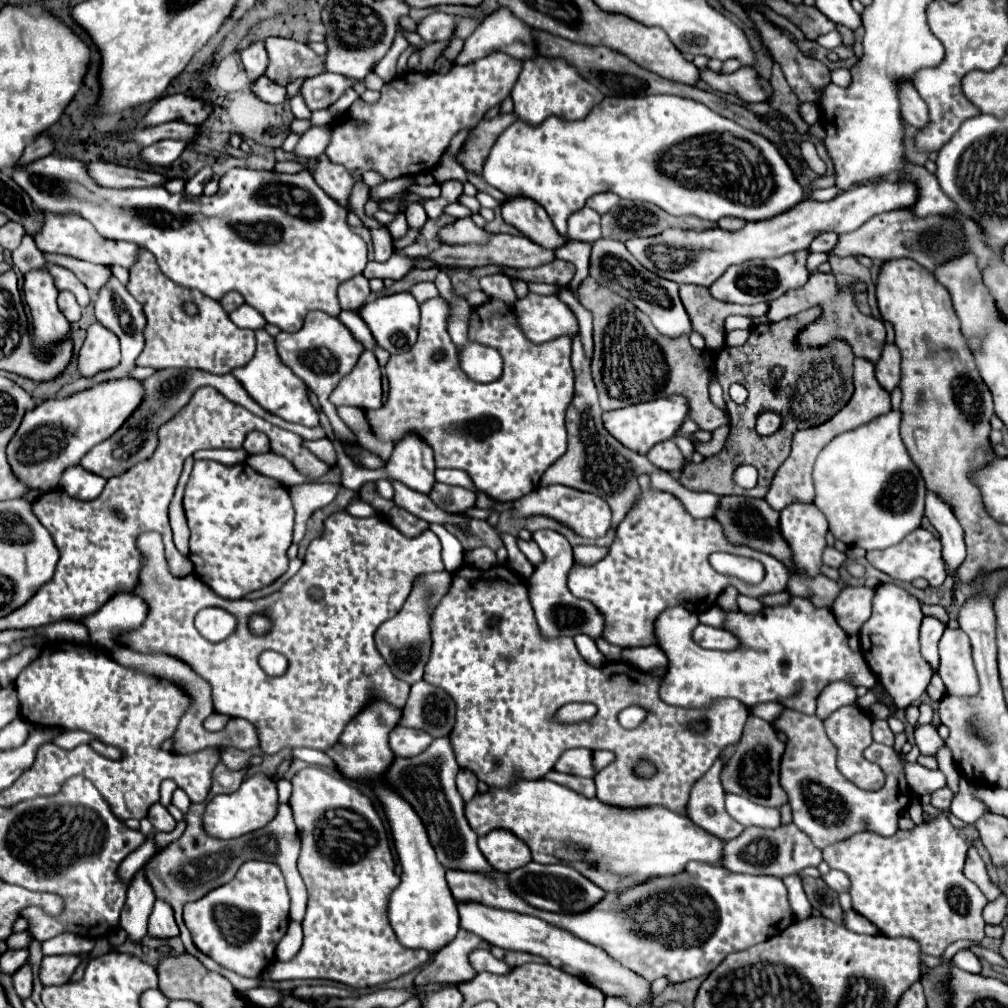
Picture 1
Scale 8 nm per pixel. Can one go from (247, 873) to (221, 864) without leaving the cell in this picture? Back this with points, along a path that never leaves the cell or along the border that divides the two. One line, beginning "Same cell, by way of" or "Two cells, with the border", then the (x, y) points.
Two cells, with the border (202, 899), (214, 888), (223, 886), (232, 880), (238, 868), (248, 860), (260, 860), (276, 864), (283, 872), (286, 884)

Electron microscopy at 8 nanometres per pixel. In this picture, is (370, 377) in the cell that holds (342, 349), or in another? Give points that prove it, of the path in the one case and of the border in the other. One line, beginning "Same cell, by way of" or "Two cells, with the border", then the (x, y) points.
Two cells, with the border (337, 407), (330, 402), (329, 397), (334, 388), (340, 383), (340, 380), (352, 371), (352, 368), (354, 368), (365, 349)

